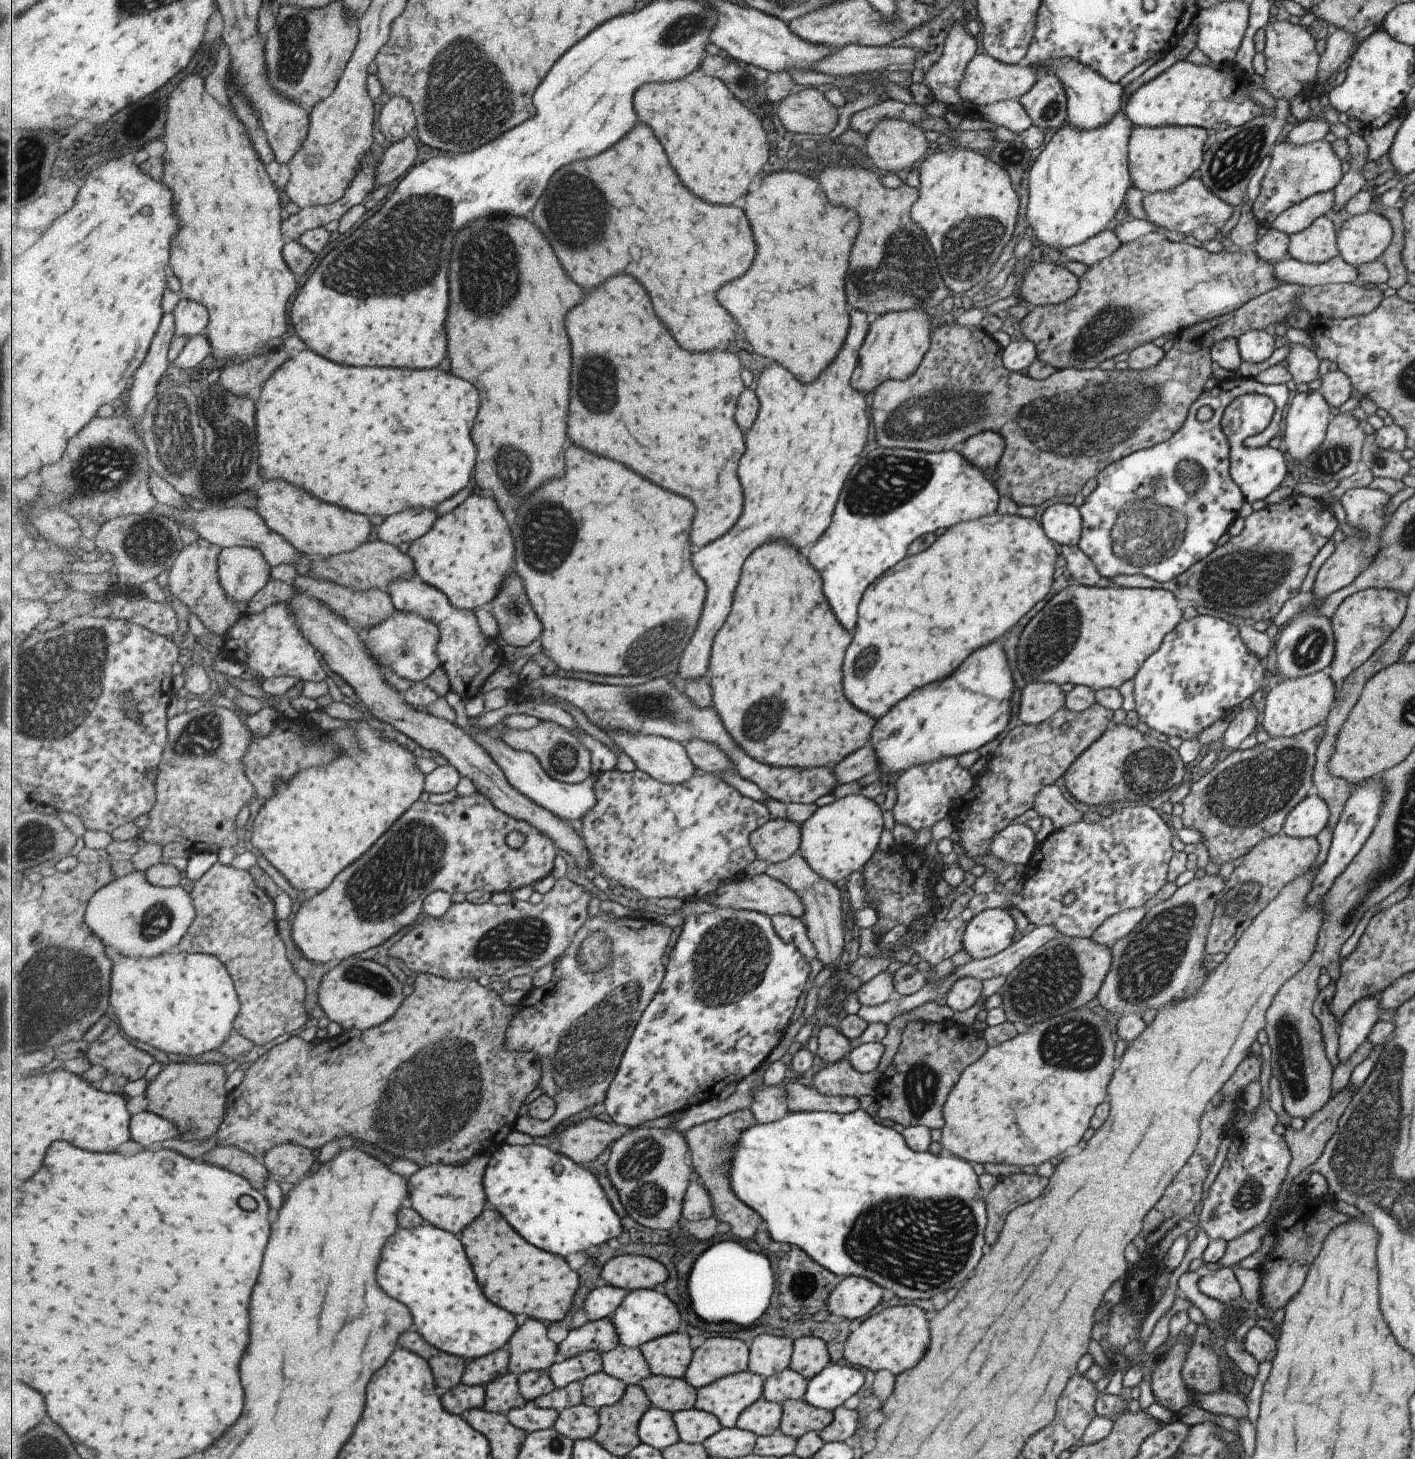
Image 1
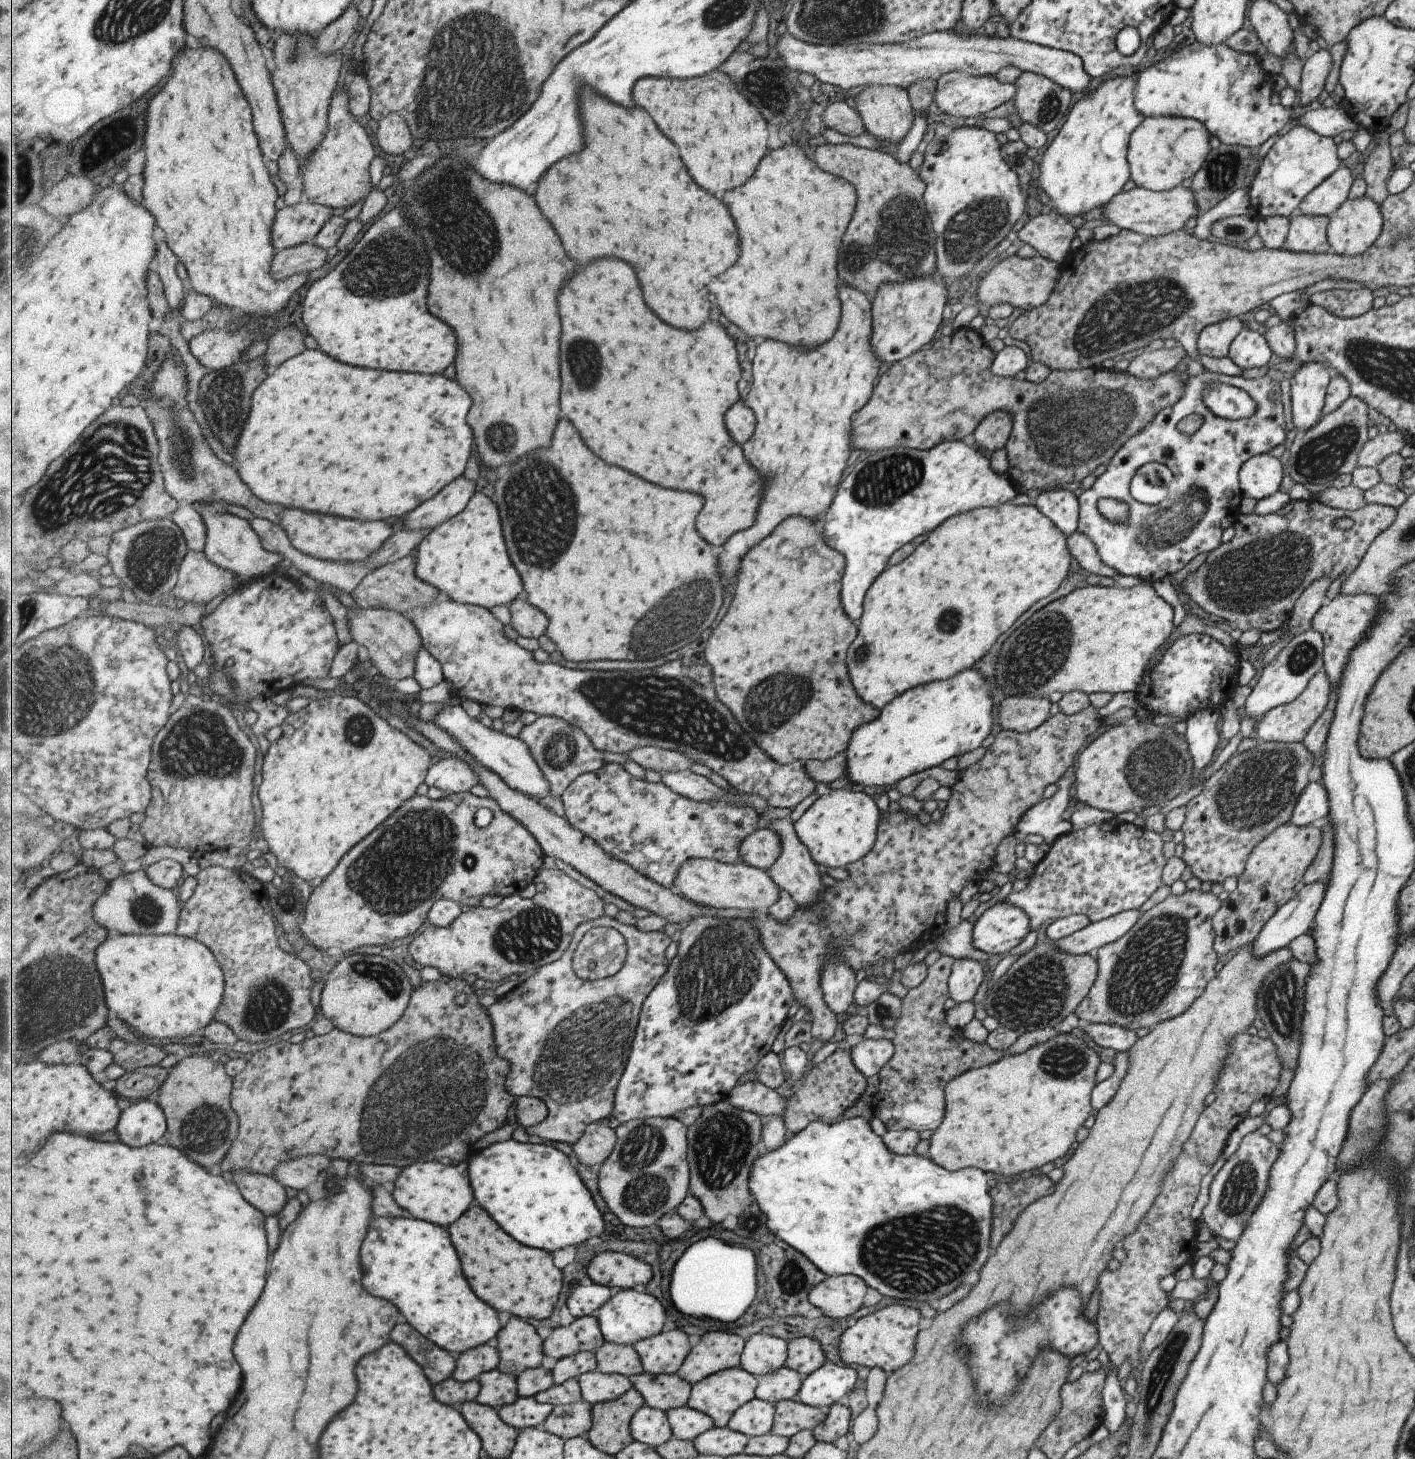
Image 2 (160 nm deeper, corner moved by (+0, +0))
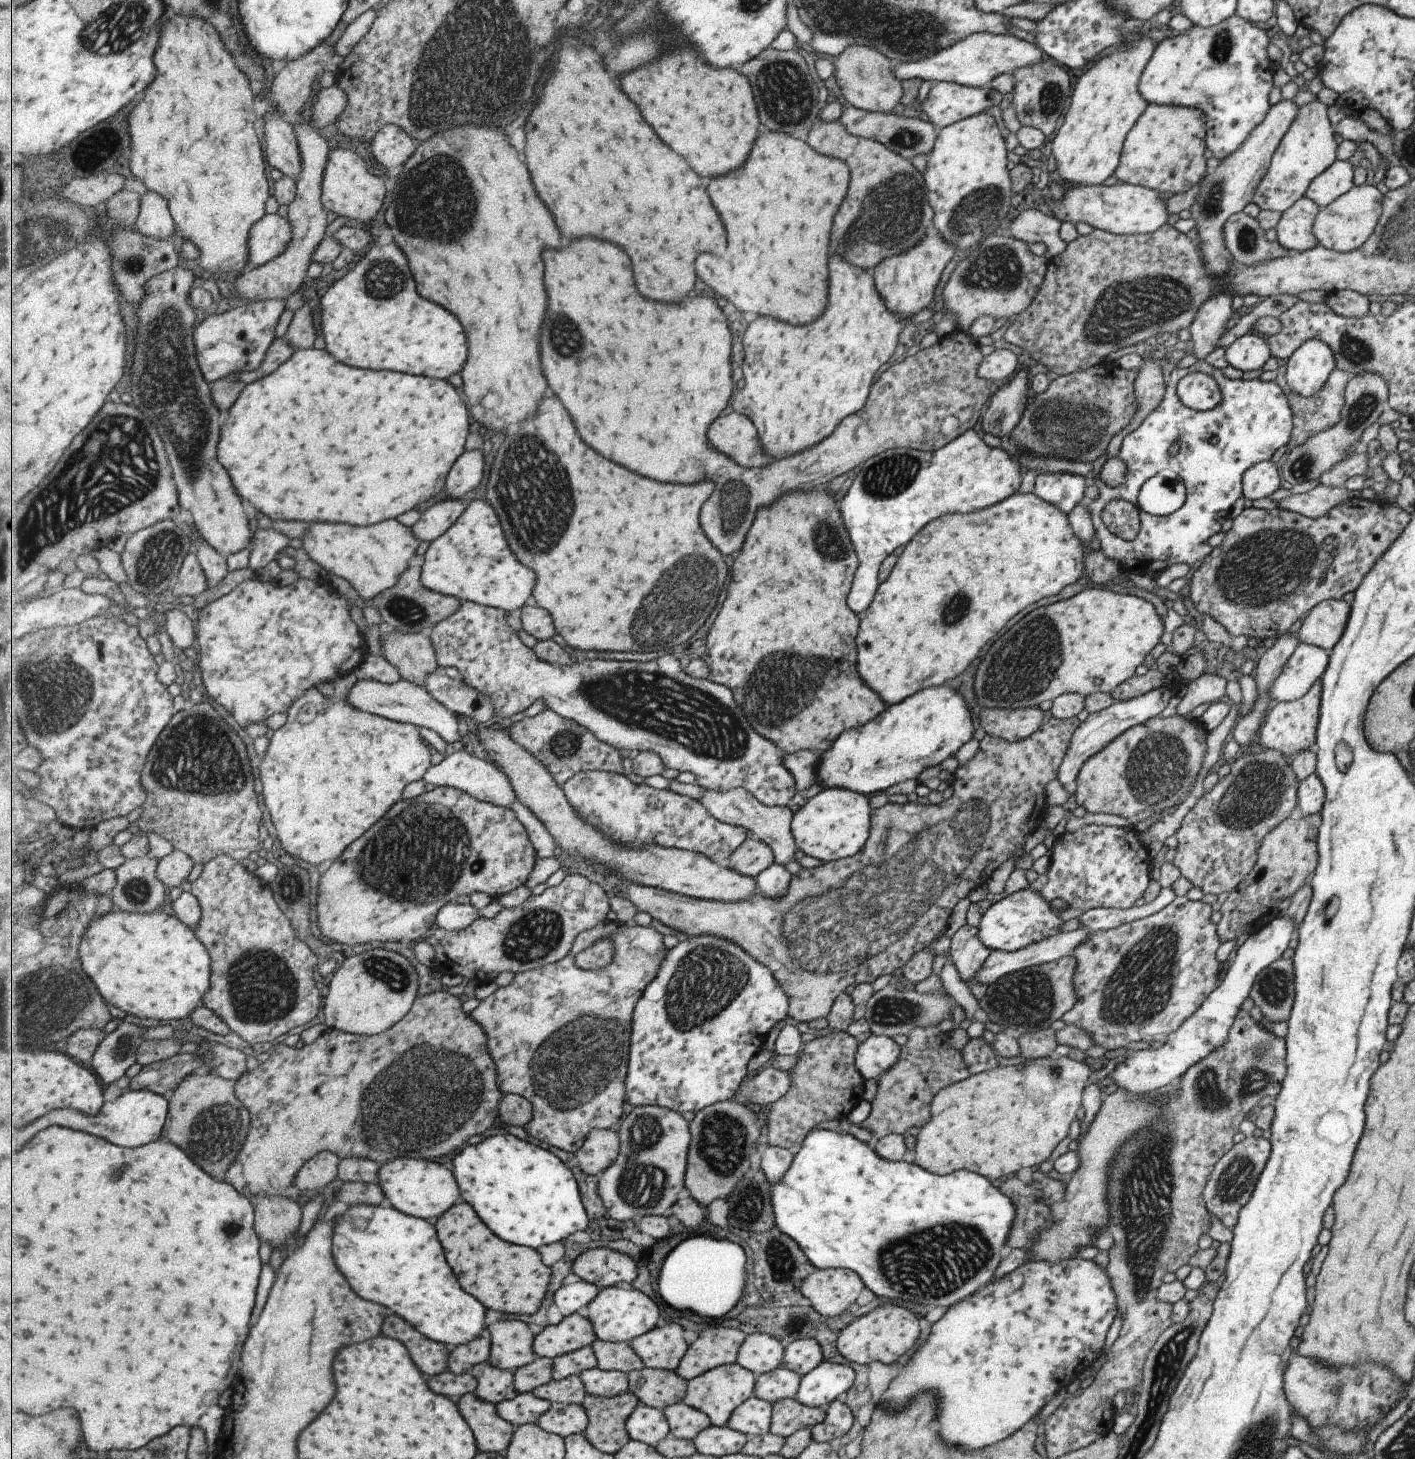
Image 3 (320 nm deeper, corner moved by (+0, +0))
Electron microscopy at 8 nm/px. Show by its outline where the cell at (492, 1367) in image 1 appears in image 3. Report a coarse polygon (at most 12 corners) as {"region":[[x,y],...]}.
{"region":[[487,1334],[452,1348],[448,1368],[456,1375],[487,1363],[492,1341]]}

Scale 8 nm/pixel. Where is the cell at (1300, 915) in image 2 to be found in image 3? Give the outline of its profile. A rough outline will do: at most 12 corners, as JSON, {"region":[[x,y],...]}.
{"region":[[1281,913],[1251,933],[1223,980],[1165,1040],[1110,1073],[1129,1095],[1171,1084],[1222,1047],[1255,975],[1283,954]]}

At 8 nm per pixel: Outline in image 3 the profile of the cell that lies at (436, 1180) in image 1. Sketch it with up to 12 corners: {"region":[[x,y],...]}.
{"region":[[399,1157],[382,1164],[388,1203],[436,1221],[462,1201],[455,1172]]}

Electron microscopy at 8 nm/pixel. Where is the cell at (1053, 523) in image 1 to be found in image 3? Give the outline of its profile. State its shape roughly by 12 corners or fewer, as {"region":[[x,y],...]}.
{"region":[[1041,472],[1033,493],[1067,516],[1083,500],[1079,474]]}

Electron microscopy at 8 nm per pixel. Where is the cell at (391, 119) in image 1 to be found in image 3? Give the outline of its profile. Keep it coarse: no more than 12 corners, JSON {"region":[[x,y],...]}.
{"region":[[399,125],[378,131],[372,158],[394,175],[417,144]]}

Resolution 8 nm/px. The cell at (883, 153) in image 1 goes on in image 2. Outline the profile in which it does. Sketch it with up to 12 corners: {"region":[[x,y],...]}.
{"region":[[869,85],[854,93],[866,132],[899,144],[913,120],[906,89]]}

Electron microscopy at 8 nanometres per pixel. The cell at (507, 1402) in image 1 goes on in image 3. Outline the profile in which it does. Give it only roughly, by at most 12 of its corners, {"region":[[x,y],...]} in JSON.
{"region":[[479,1363],[475,1394],[497,1405],[519,1393],[514,1371]]}

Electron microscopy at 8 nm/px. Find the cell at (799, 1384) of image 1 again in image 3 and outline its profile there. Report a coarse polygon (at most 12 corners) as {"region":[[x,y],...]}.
{"region":[[785,1367],[756,1379],[755,1396],[794,1399],[801,1376]]}

